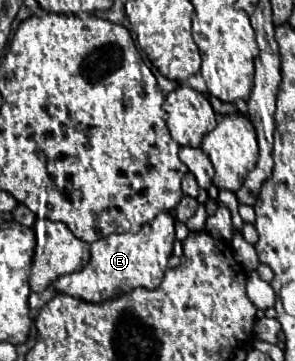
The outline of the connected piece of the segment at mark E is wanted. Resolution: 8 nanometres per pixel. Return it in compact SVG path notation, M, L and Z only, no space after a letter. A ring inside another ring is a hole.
M157 214L153 222L145 224L137 234L111 234L91 244L91 260L89 264L73 274L61 276L53 286L57 292L81 298L85 302L103 302L113 298L117 292L129 292L137 286L157 288L167 270L169 256L173 252L175 240L175 220L171 214Z

